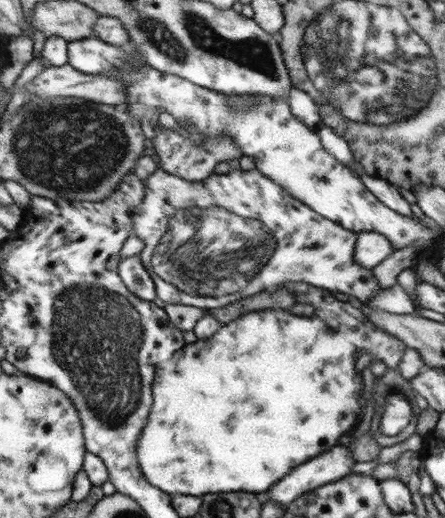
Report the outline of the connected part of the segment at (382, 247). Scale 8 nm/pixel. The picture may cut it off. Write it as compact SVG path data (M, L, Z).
M361 231L357 233L356 262L365 269L372 270L395 250L381 233Z

